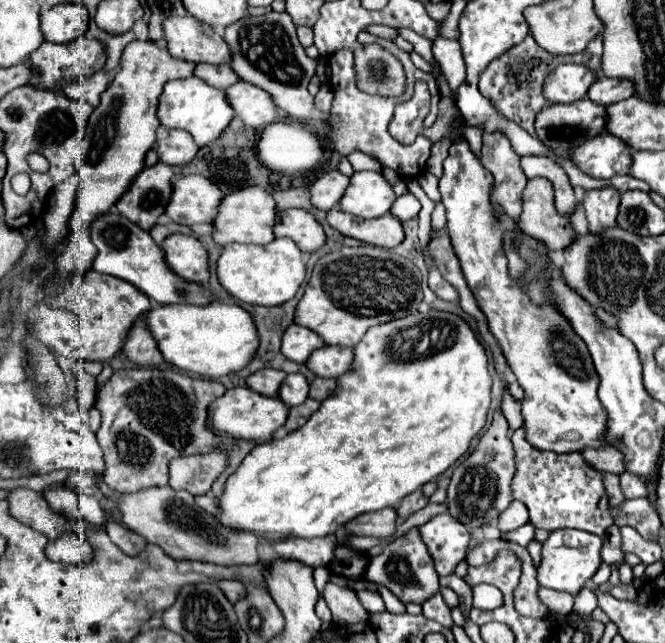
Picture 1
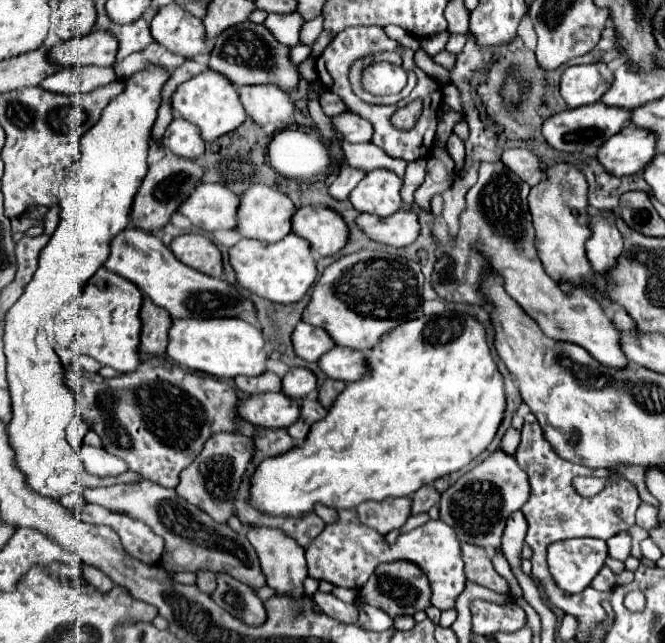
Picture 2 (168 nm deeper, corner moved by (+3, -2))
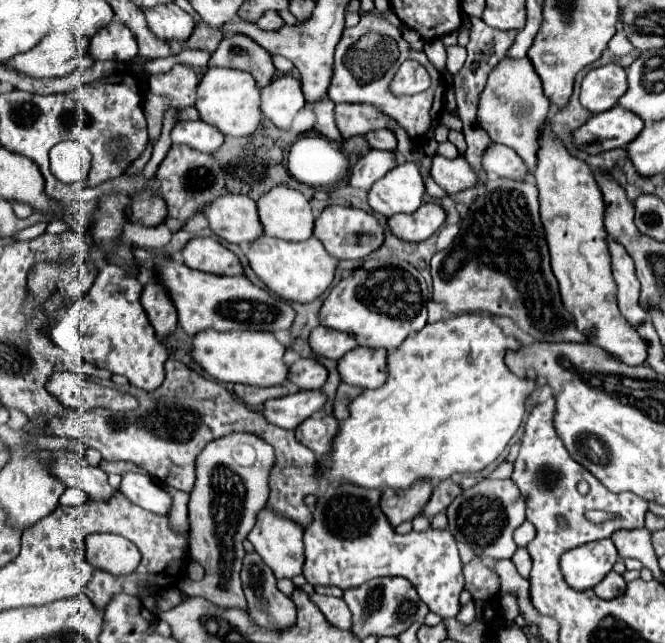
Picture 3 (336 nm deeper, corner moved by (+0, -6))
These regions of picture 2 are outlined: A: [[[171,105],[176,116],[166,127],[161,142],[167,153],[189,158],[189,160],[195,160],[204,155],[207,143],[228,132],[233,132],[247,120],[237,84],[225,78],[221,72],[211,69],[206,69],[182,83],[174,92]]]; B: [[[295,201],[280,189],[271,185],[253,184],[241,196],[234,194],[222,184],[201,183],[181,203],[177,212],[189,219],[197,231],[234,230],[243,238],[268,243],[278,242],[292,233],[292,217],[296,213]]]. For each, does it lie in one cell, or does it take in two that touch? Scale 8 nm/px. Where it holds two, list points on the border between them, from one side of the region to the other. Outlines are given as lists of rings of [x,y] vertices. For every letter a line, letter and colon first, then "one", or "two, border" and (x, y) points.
A: two, border (176, 116), (183, 117), (193, 124), (199, 130), (200, 136), (207, 142)
B: two, border (239, 197), (239, 205), (236, 211), (236, 227)

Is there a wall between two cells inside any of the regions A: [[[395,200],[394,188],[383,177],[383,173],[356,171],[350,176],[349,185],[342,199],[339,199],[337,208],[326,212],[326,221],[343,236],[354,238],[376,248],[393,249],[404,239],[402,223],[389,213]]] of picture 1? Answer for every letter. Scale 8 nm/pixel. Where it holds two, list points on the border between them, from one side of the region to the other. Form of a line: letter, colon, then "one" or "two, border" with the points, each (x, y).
A: two, border (337, 208), (365, 219), (388, 213)

